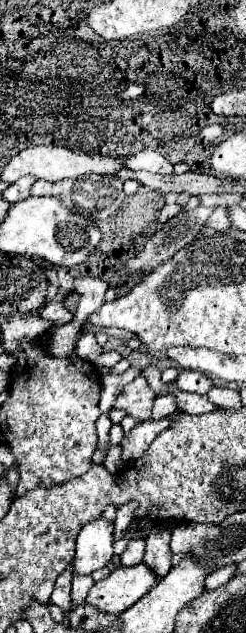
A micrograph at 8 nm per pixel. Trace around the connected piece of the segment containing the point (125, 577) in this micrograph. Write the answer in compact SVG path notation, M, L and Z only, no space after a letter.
M144 563L120 567L114 569L104 581L94 583L94 587L88 591L86 603L104 613L122 613L142 599L142 595L146 595L154 583L158 583L158 575Z

